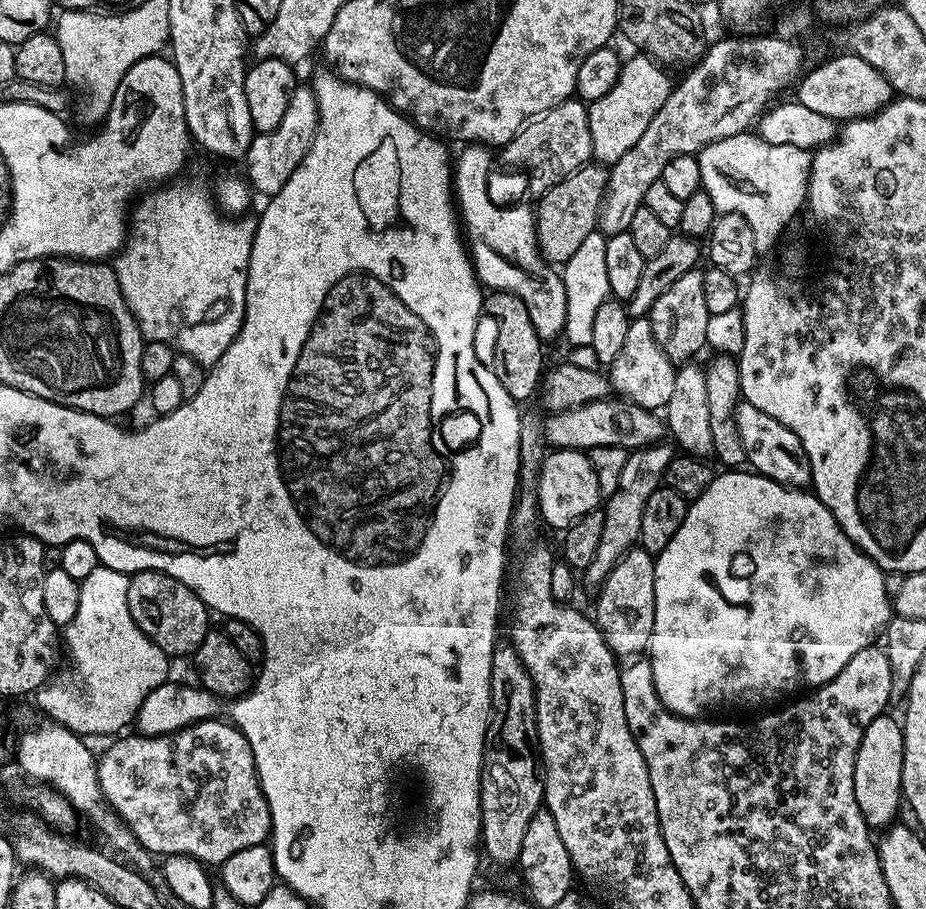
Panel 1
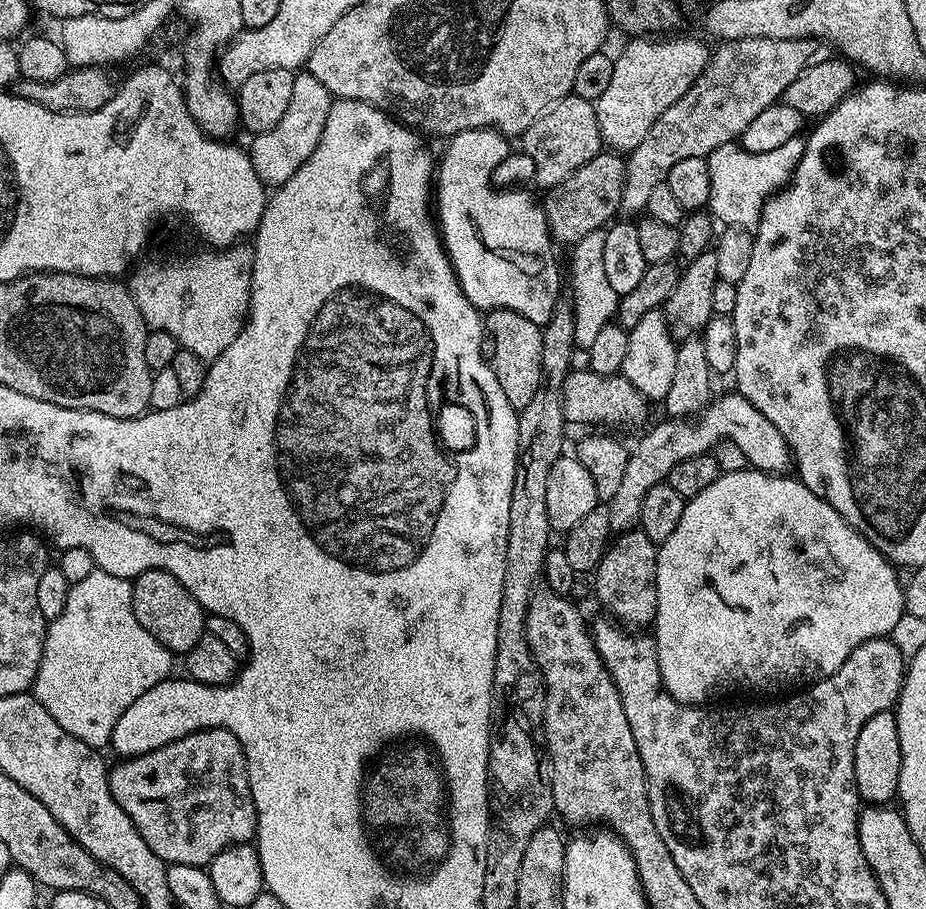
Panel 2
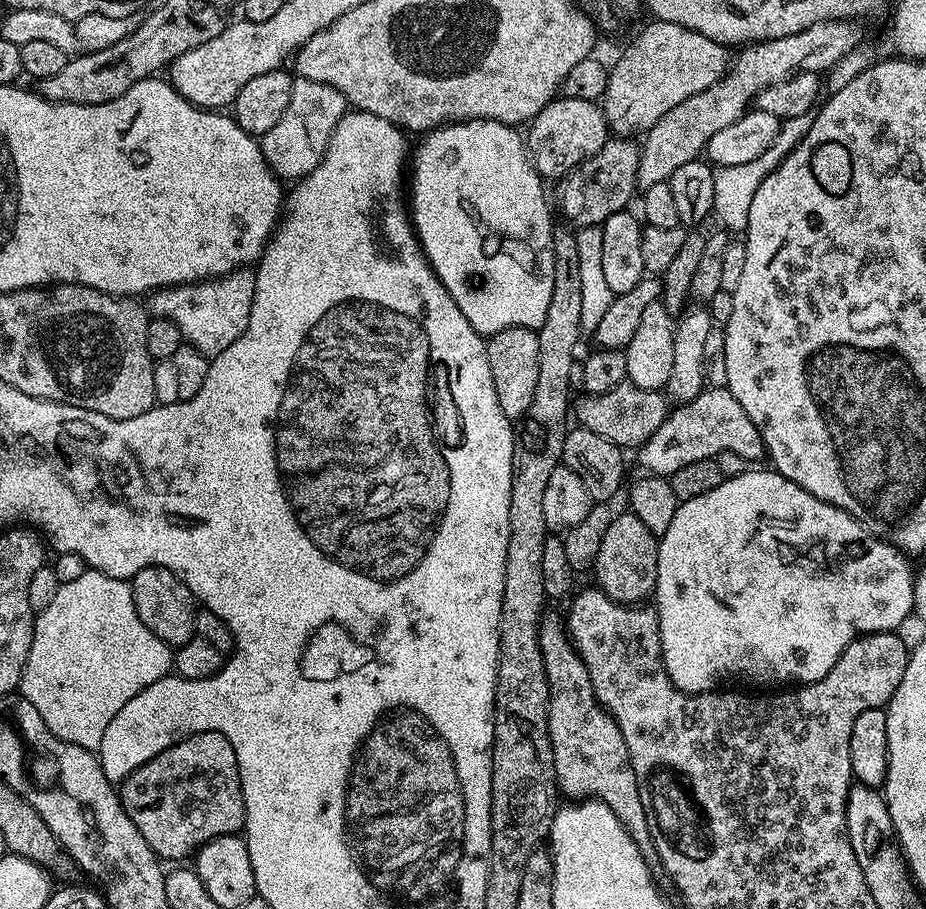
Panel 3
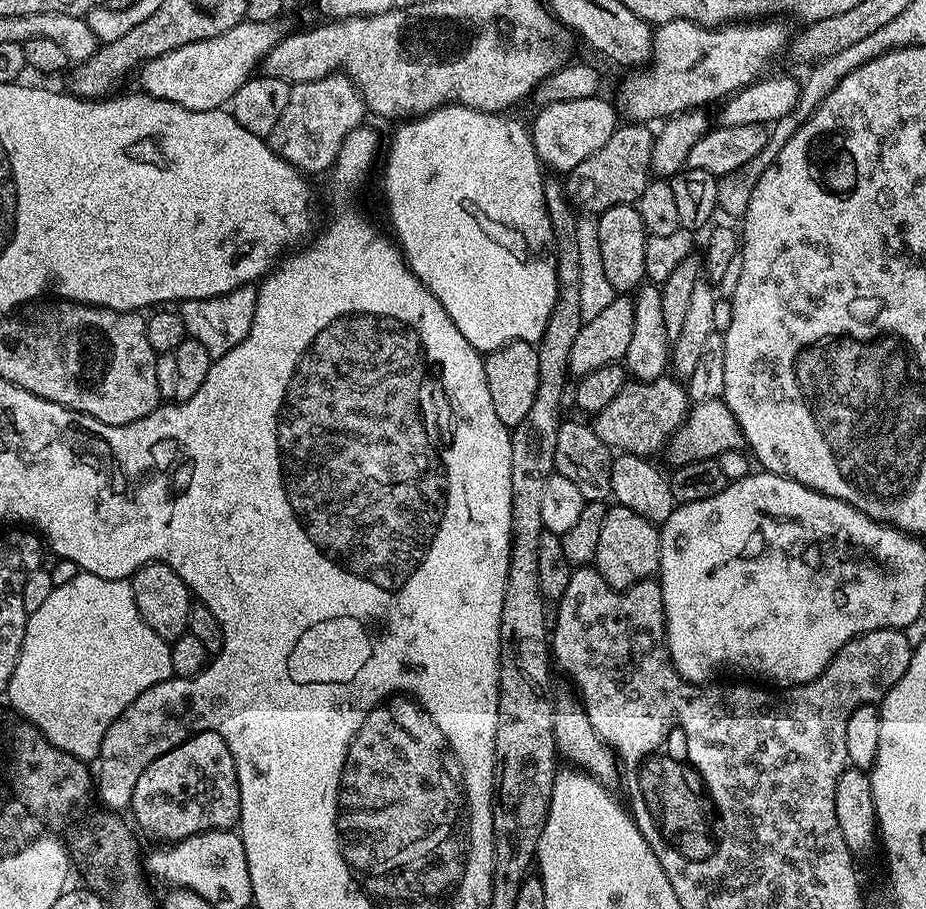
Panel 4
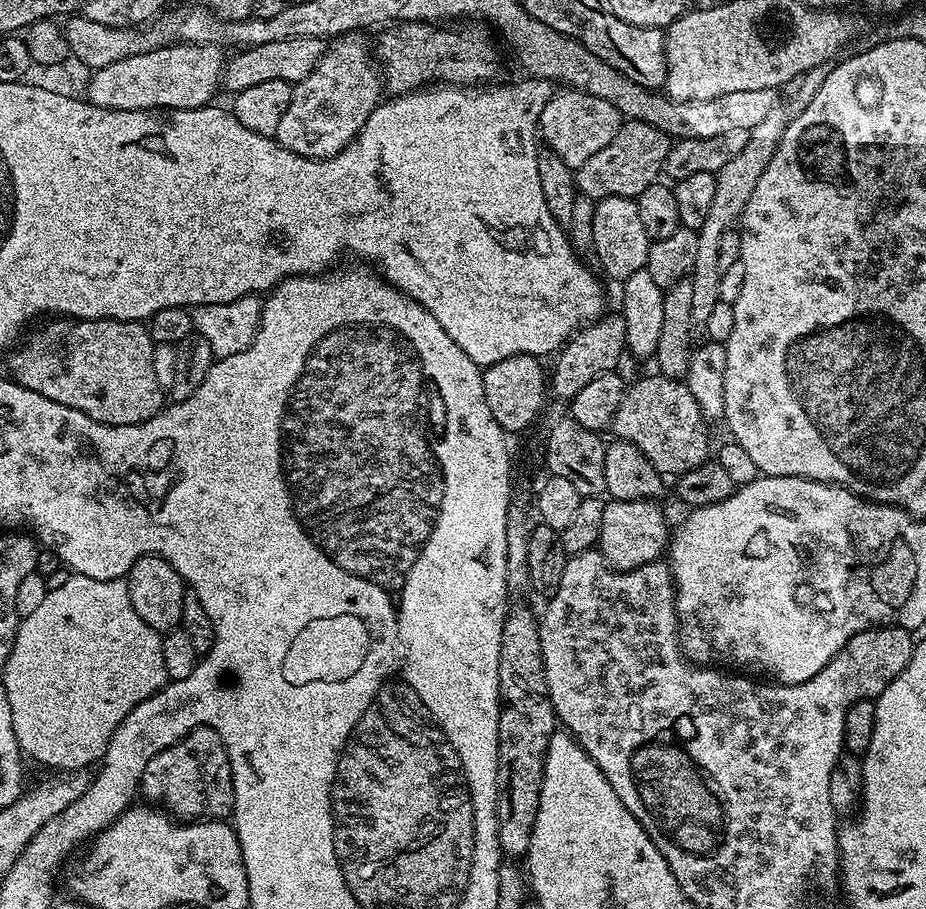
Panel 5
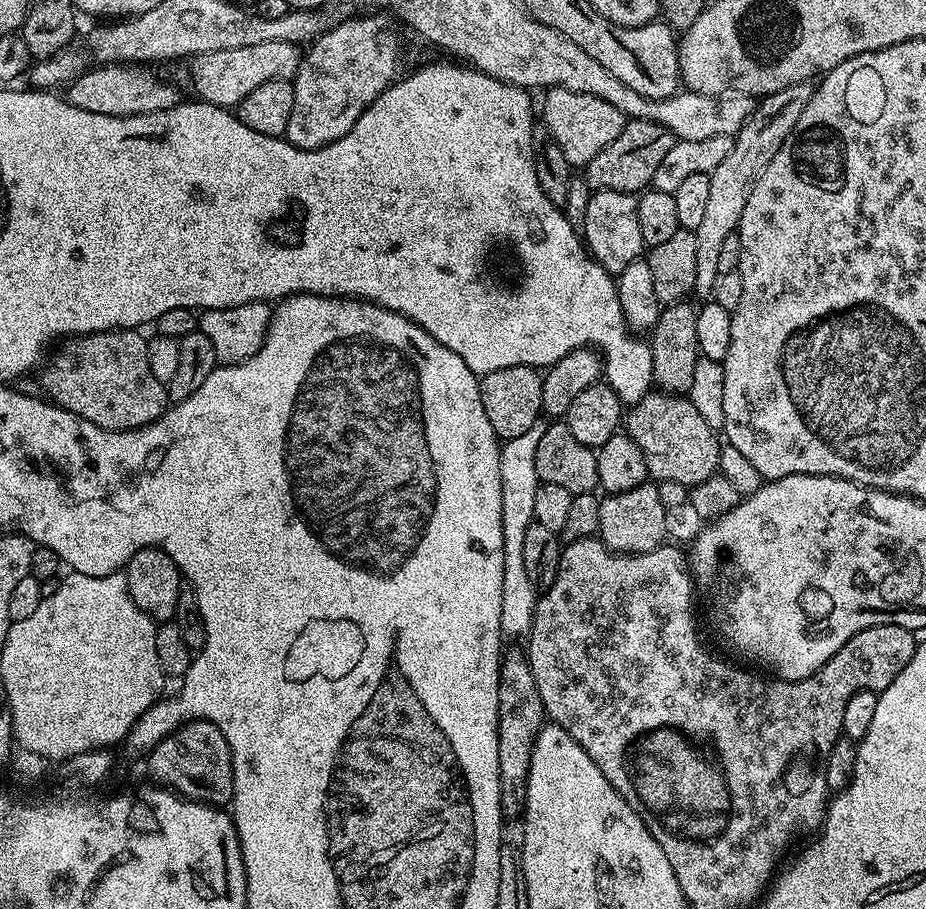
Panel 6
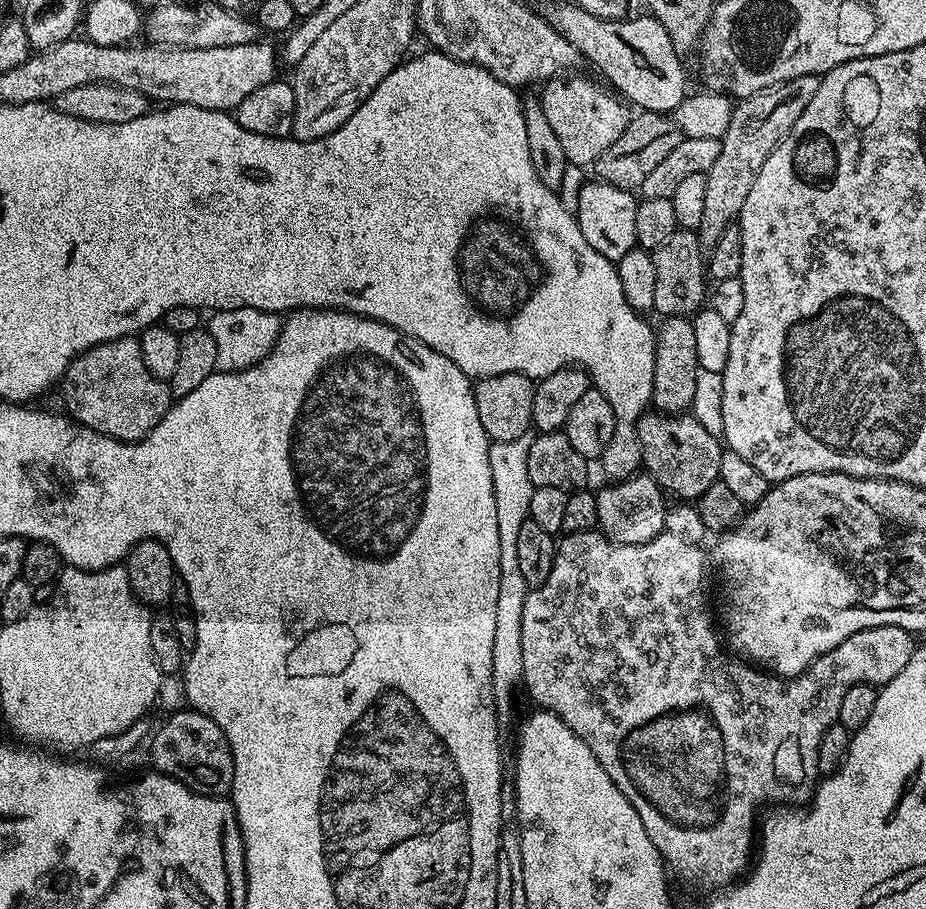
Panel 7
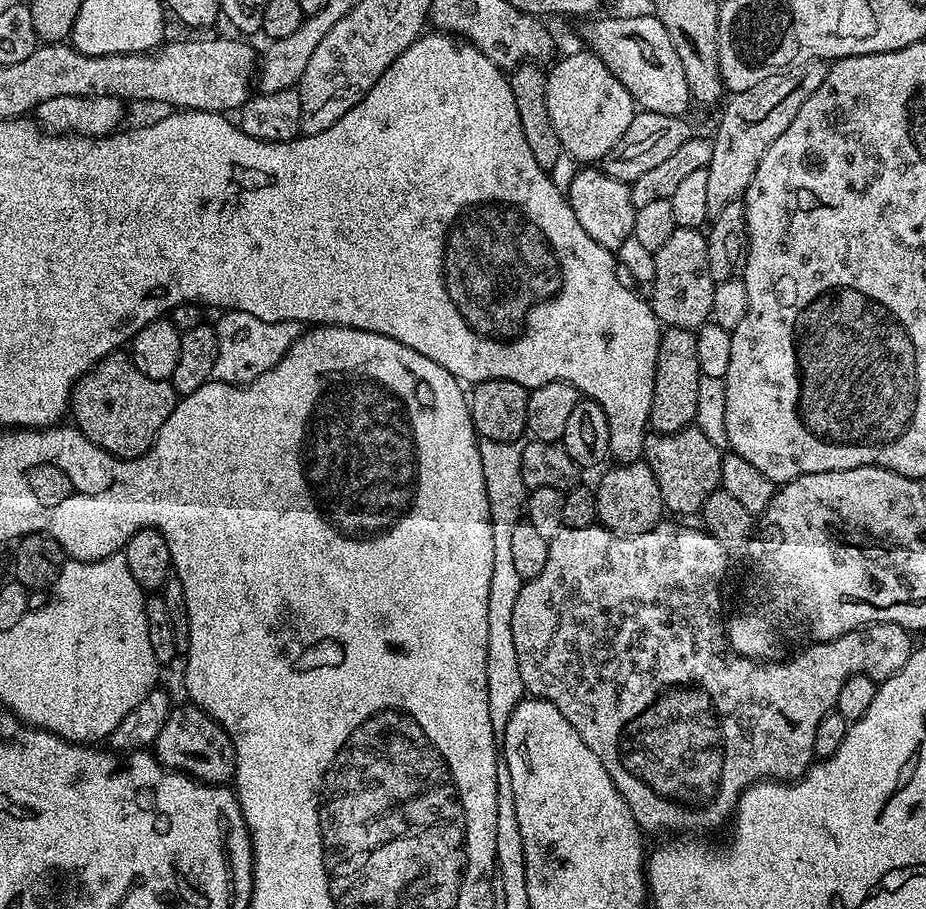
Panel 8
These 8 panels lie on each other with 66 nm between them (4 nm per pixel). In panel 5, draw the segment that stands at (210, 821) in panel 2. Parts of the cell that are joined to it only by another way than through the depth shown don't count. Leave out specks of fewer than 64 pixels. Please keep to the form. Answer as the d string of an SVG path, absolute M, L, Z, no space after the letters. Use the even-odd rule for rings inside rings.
M195 728L190 735L181 736L178 743L169 744L160 752L156 752L142 774L140 792L145 801L159 806L180 822L224 820L231 817L234 806L234 782L230 758L222 738L218 738L218 734L209 728Z

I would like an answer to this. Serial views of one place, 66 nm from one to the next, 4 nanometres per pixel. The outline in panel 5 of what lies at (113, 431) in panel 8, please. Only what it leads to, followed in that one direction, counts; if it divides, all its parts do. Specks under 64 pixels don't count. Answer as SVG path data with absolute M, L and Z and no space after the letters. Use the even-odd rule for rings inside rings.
M48 318L36 326L8 356L7 375L26 390L114 426L141 424L165 407L165 389L154 378L154 345L141 321Z

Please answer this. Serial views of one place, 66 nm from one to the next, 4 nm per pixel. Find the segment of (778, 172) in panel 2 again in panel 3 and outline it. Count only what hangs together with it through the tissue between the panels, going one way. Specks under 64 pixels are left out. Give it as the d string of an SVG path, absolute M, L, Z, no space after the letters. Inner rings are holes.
M808 112L797 117L785 119L780 126L780 132L774 138L774 146L762 154L762 158L754 158L754 162L746 162L742 166L726 166L725 168L716 168L714 178L714 216L720 219L725 229L729 233L743 233L748 227L748 211L750 202L754 202L754 190L762 186L762 182L775 170L783 160L795 150L802 138L810 130L812 125L813 113Z

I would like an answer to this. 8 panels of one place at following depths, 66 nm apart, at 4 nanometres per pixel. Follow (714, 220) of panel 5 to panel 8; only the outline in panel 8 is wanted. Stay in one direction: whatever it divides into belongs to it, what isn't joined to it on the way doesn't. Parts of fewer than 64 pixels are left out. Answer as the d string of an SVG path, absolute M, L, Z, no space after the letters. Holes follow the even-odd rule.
M811 60L805 64L798 64L788 72L778 74L774 78L766 78L766 82L758 82L758 86L750 90L742 90L727 97L723 105L724 113L721 114L720 121L716 124L716 136L711 137L712 157L707 166L708 185L706 189L706 206L709 213L721 212L723 207L728 206L730 202L743 197L754 178L754 170L758 170L758 162L762 162L762 154L766 154L766 150L774 146L776 139L785 132L786 126L794 122L794 114L798 114L802 102L806 102L806 98L810 98L810 94L814 94L814 90L818 90L822 82L826 82L828 69L829 65L825 61Z

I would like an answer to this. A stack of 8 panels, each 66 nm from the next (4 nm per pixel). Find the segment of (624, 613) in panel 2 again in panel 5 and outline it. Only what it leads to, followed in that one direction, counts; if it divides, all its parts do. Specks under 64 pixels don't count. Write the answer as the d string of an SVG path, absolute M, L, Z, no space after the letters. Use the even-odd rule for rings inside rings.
M609 499L602 510L602 534L598 550L604 561L618 572L629 572L638 566L661 559L670 539L670 528L656 500Z

